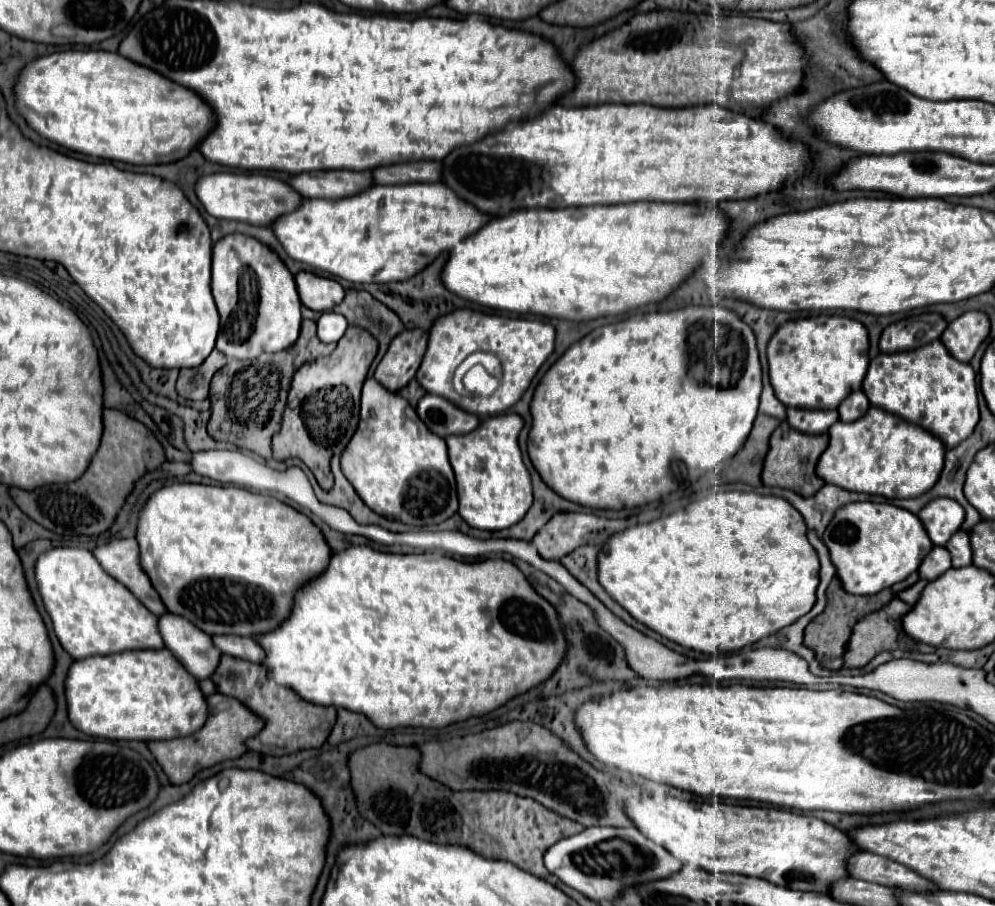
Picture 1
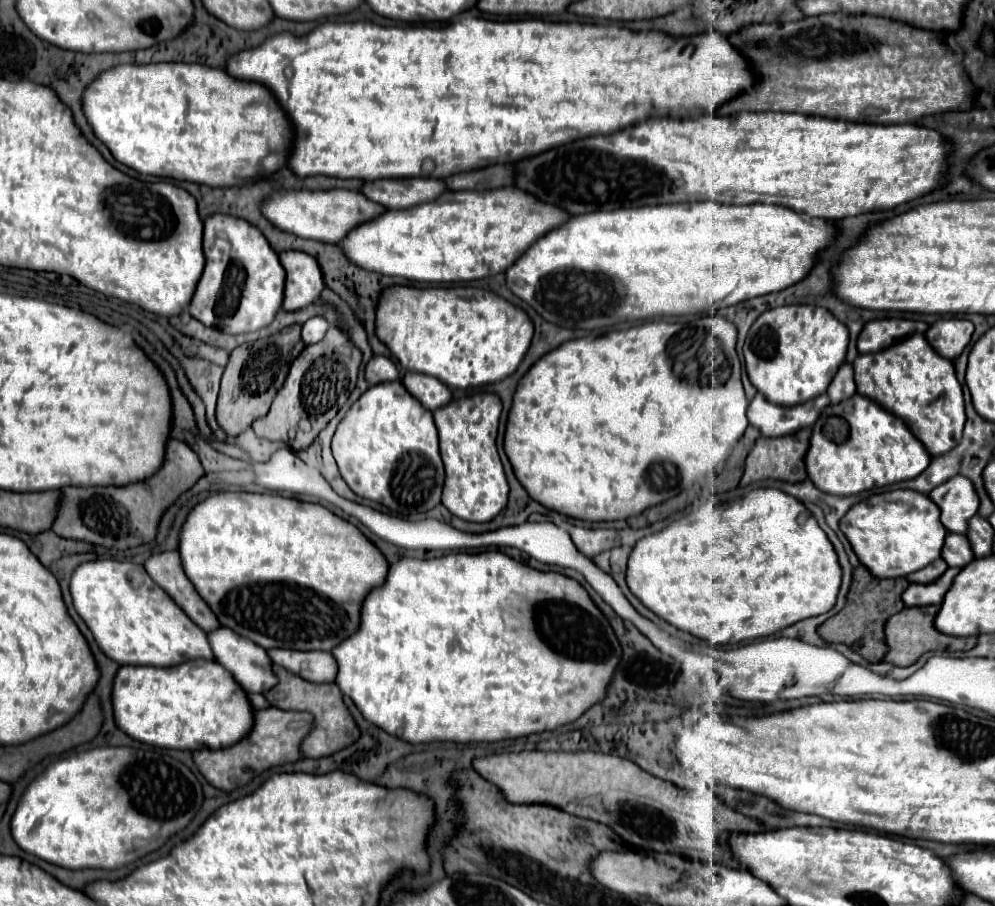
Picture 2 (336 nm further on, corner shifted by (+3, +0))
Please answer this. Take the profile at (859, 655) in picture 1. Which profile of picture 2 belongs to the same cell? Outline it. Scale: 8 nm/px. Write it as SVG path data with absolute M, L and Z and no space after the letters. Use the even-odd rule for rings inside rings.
M940 605L932 607L904 607L900 613L892 615L886 623L886 643L888 643L888 653L884 661L894 663L898 667L908 667L916 663L916 659L928 651L938 651L938 649L950 649L950 651L968 651L976 645L978 637L950 637L940 633L934 627L934 617L940 611Z

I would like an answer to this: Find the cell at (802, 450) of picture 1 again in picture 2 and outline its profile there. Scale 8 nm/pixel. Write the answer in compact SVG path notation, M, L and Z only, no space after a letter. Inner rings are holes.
M800 429L792 435L784 435L778 439L760 437L746 459L742 485L766 477L790 483L804 481L808 477L804 469L808 439L810 439L810 429Z

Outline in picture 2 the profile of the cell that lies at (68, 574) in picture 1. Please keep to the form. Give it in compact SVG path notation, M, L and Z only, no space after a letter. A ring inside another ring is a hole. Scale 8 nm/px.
M114 559L82 563L72 573L70 593L100 649L120 665L172 667L190 659L214 659L208 633L180 611L142 565Z

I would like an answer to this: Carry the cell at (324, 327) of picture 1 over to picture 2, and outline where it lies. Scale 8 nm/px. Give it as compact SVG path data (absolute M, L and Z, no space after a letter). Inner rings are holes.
M310 317L304 325L302 325L302 341L306 343L306 345L310 345L310 343L316 343L316 341L320 341L322 337L324 337L324 333L328 331L328 321L324 319L324 317Z

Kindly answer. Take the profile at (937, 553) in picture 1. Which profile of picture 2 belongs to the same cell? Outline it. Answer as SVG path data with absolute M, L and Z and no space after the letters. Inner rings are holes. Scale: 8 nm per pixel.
M948 533L944 549L942 549L942 559L950 567L964 567L964 565L968 565L974 559L974 553L972 553L968 537L960 535L960 533Z

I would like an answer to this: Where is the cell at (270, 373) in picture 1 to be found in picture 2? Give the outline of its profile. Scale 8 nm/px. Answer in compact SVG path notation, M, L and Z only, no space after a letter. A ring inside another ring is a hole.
M290 325L276 335L270 335L266 339L256 339L252 343L244 343L232 351L242 355L234 355L224 369L218 407L216 407L218 423L226 433L230 435L242 433L248 425L252 425L256 417L268 413L272 399L276 397L278 389L286 379L290 363L298 357L302 349L304 349L304 341L300 339L300 325ZM230 387L232 387L232 397L230 397Z

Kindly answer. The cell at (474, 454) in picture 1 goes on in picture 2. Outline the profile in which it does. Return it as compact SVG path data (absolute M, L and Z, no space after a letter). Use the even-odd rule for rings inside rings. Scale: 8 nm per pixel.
M472 393L434 411L440 455L446 469L442 505L464 521L490 521L508 503L508 483L496 451L502 403L496 393Z

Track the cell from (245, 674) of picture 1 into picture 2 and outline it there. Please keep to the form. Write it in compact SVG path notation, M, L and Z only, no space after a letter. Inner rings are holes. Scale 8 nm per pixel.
M274 665L274 673L278 675L278 685L266 693L266 699L274 707L280 707L286 711L310 711L316 719L314 731L310 731L310 735L302 741L304 757L312 757L312 759L328 757L328 755L334 755L336 751L342 751L344 747L350 747L352 743L356 743L360 739L360 729L358 729L354 717L350 715L348 707L344 705L342 693L336 683L310 683L310 681L304 681L302 677L286 671L280 665Z

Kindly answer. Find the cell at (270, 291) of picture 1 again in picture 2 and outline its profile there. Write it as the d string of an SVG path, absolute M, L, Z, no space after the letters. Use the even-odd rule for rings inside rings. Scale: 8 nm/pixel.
M214 213L204 219L204 237L202 237L202 249L204 249L204 273L196 285L196 291L192 295L192 301L188 305L188 311L194 319L204 323L206 327L218 327L222 333L238 335L248 331L258 331L272 323L274 315L282 307L284 297L284 269L278 261L278 255L268 245L266 237L248 221L232 215Z

